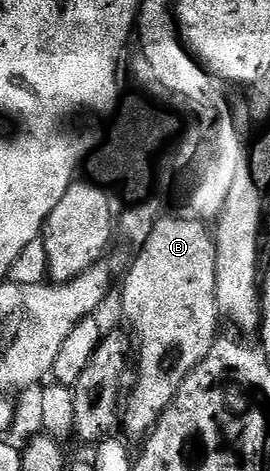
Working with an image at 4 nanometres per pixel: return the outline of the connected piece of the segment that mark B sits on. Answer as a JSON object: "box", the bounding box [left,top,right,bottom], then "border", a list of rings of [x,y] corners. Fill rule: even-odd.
{"box":[121,215,221,438],"border":[[[163,215],[160,216],[159,221],[153,227],[153,231],[149,231],[143,246],[136,252],[139,254],[136,255],[135,262],[132,263],[131,270],[127,273],[127,282],[123,285],[123,313],[127,316],[128,323],[131,324],[129,333],[133,338],[134,348],[137,350],[133,357],[133,380],[130,382],[129,392],[126,394],[125,404],[121,409],[121,429],[122,432],[128,433],[128,435],[126,434],[128,438],[146,438],[147,434],[155,428],[160,415],[171,405],[177,391],[181,387],[181,383],[203,362],[205,355],[209,355],[213,343],[220,336],[219,322],[221,323],[221,316],[218,311],[217,295],[215,294],[215,288],[217,287],[217,247],[215,246],[215,236],[216,234],[204,222],[198,219],[192,219],[187,215],[184,215],[184,217],[167,217],[167,215]]]}

